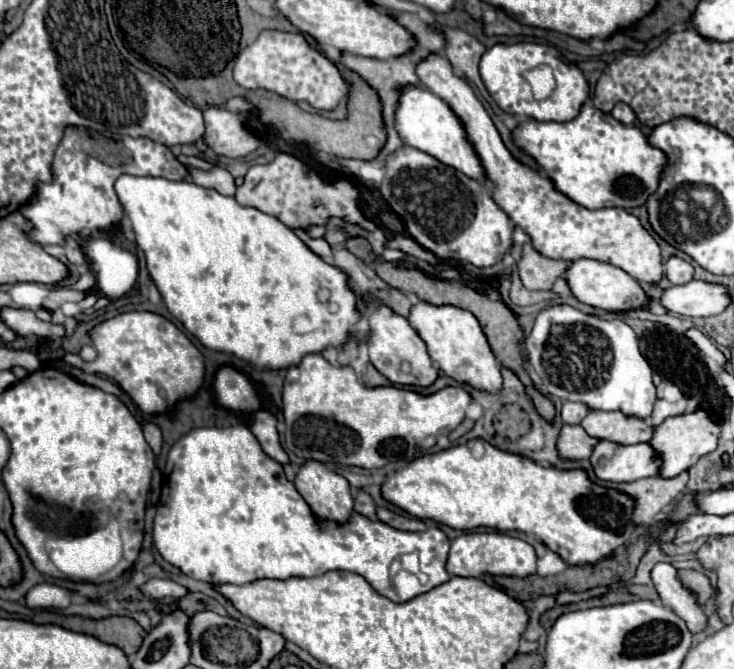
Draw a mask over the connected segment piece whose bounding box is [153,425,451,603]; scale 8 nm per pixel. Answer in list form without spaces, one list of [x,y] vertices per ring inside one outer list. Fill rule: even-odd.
[[[233,425],[233,427],[199,427],[199,429],[191,429],[187,435],[183,435],[181,439],[177,439],[173,443],[173,447],[169,449],[167,453],[167,463],[165,463],[165,471],[163,471],[163,487],[161,487],[161,499],[159,499],[159,505],[157,505],[157,513],[155,513],[155,521],[153,521],[153,543],[157,547],[157,551],[161,553],[161,557],[165,561],[169,561],[171,565],[179,567],[185,575],[189,577],[195,577],[199,581],[205,581],[205,583],[233,583],[233,585],[241,585],[241,583],[249,583],[253,579],[261,579],[261,577],[269,577],[269,579],[289,579],[293,575],[297,577],[313,577],[313,575],[319,575],[319,573],[325,573],[325,571],[333,571],[333,569],[339,569],[339,571],[351,571],[351,573],[357,573],[361,575],[379,595],[383,597],[389,597],[391,601],[397,601],[397,603],[403,603],[403,601],[409,601],[413,599],[415,595],[421,595],[445,581],[449,581],[449,573],[445,571],[445,561],[447,561],[447,555],[449,555],[449,539],[447,535],[439,529],[439,527],[429,527],[427,531],[423,533],[409,533],[409,531],[399,531],[399,529],[393,529],[381,521],[369,521],[367,517],[359,515],[359,513],[351,513],[349,519],[345,523],[337,523],[337,521],[319,521],[317,515],[311,511],[311,507],[305,503],[305,499],[299,495],[299,491],[295,489],[295,485],[285,477],[285,471],[281,467],[281,463],[277,463],[273,457],[269,457],[267,453],[263,453],[259,441],[255,439],[255,435],[249,431],[247,425]],[[413,551],[419,551],[419,559],[421,559],[421,573],[427,575],[429,581],[421,583],[417,575],[401,569],[397,571],[395,575],[391,575],[391,563],[397,555],[403,555],[403,553],[413,553]]]

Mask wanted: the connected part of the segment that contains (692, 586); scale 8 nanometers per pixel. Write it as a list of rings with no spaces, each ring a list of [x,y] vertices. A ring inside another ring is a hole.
[[[679,569],[677,579],[681,581],[683,587],[687,587],[689,591],[693,591],[697,595],[697,603],[701,607],[713,597],[713,587],[703,573],[697,573],[693,569]]]

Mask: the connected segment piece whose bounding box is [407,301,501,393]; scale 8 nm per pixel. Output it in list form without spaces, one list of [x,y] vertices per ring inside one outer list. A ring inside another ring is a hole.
[[[415,301],[407,321],[417,331],[417,335],[425,341],[429,357],[437,363],[437,367],[453,377],[459,383],[469,383],[475,389],[497,393],[501,389],[501,373],[499,361],[495,359],[479,321],[465,309],[453,305],[431,305],[425,301]]]

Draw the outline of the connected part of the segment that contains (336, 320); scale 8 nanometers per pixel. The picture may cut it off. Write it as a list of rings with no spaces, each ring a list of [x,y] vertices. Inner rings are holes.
[[[121,175],[115,181],[115,193],[119,197],[119,203],[123,207],[125,217],[131,221],[131,229],[135,233],[135,243],[137,247],[145,253],[147,261],[147,271],[149,277],[153,279],[155,287],[159,289],[163,303],[167,305],[169,313],[183,323],[183,327],[199,339],[199,343],[207,349],[213,351],[225,351],[233,353],[239,359],[245,359],[257,367],[271,367],[271,369],[287,369],[293,363],[299,363],[303,355],[307,353],[321,353],[325,347],[333,345],[339,347],[349,339],[349,329],[357,323],[359,313],[357,313],[357,297],[351,293],[347,287],[347,277],[343,271],[339,271],[333,265],[327,265],[321,261],[309,247],[287,227],[283,225],[277,217],[267,215],[255,207],[245,207],[235,201],[235,197],[227,197],[217,193],[215,189],[201,187],[193,181],[169,181],[169,179],[159,179],[159,177],[133,177],[133,175]]]

